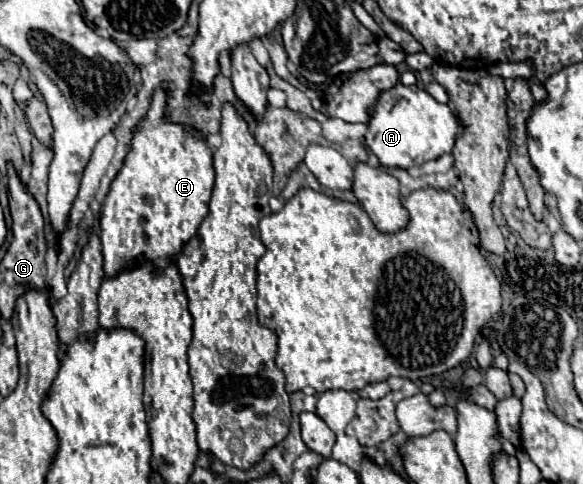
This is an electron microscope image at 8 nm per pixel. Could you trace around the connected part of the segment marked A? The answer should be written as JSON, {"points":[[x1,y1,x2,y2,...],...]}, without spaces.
{"points":[[397,83,393,89,381,93,375,113,369,121,365,145,379,157,383,167,411,169,431,159,439,159,453,151,457,137,465,131,461,119,449,109,449,105,435,101,425,89,415,85]]}

